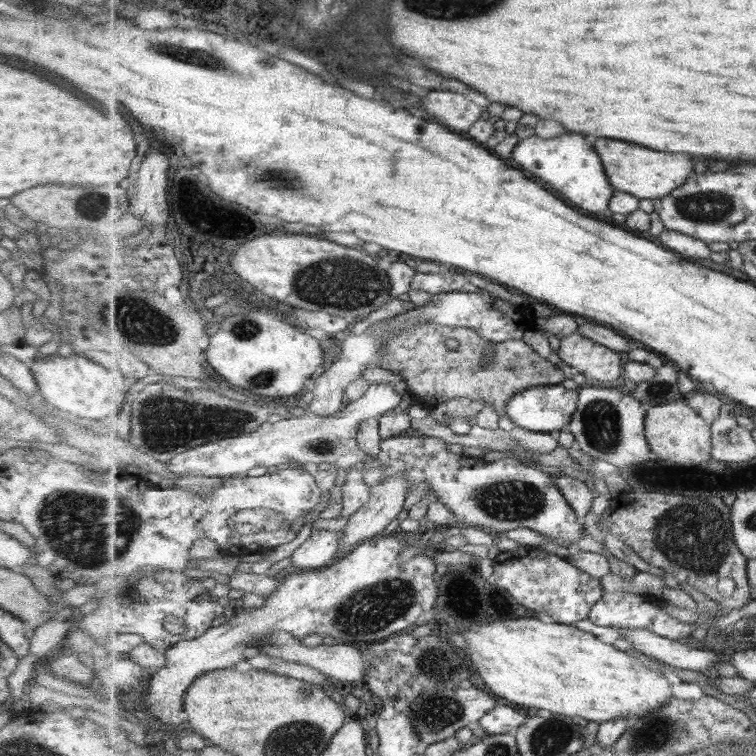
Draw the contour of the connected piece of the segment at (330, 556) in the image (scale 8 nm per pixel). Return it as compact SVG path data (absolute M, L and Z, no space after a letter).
M319 529L311 532L311 536L290 556L288 569L298 572L313 571L327 567L336 558L344 529L333 532Z

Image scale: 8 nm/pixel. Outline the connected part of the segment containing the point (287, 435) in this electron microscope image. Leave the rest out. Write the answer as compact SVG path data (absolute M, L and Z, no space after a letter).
M373 384L366 390L366 393L359 397L356 401L346 402L344 409L333 416L319 416L318 414L305 412L300 417L289 417L288 419L282 419L274 423L265 422L263 426L259 427L259 430L242 434L239 438L222 438L217 442L210 442L209 444L203 444L203 446L197 446L197 448L191 448L187 452L177 453L168 465L169 470L172 473L195 475L195 476L208 476L208 477L247 477L247 472L253 470L253 468L287 468L290 466L290 462L298 462L298 464L308 464L310 462L315 465L325 462L327 464L333 464L345 470L350 470L352 466L362 465L365 461L372 461L377 456L370 456L367 454L358 443L357 435L360 426L366 420L371 418L381 418L385 412L397 408L397 404L401 402L401 392L395 391L395 385L385 384Z

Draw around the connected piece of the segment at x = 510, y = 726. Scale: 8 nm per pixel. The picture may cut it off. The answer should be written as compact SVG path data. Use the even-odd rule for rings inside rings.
M498 704L478 724L488 735L503 735L518 731L529 718L531 716L525 716L519 710L515 712L513 706Z

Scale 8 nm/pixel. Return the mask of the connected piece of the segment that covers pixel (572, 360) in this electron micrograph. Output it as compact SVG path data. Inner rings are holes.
M580 332L562 338L558 353L569 365L571 372L582 373L587 379L617 386L615 382L624 377L621 353L597 344Z

